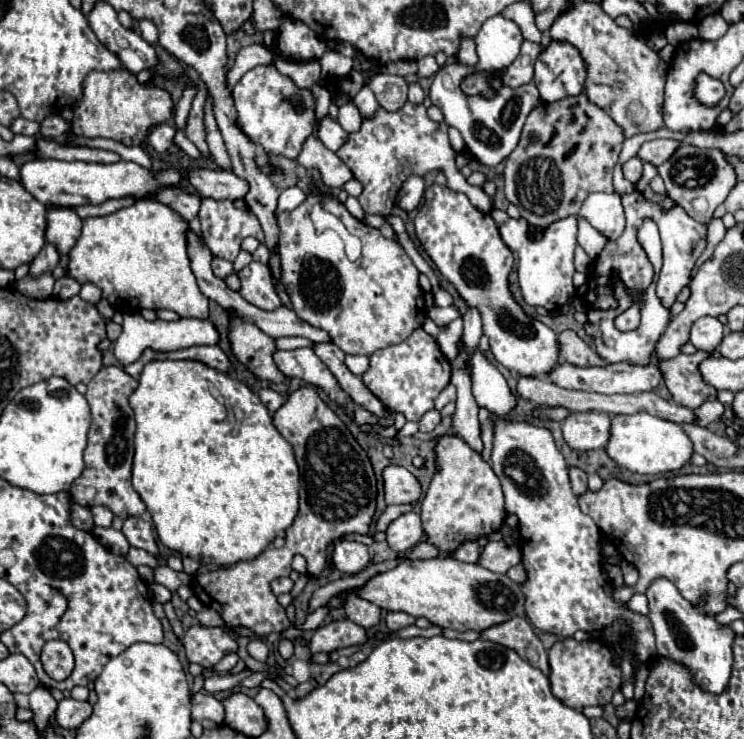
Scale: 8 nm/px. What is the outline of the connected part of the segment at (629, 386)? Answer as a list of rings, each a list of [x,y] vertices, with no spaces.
[[[654,360],[648,366],[632,366],[628,362],[618,362],[618,364],[602,366],[602,368],[596,368],[596,366],[578,368],[564,362],[564,364],[558,364],[550,372],[550,378],[554,384],[568,390],[586,390],[586,392],[598,392],[598,394],[638,394],[638,392],[654,390],[662,380],[662,372],[658,370]]]

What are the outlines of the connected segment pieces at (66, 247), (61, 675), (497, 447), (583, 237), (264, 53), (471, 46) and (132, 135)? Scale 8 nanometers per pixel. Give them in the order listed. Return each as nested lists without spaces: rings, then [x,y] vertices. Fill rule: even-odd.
[[[56,208],[46,214],[46,240],[56,244],[60,252],[60,262],[52,270],[54,278],[60,278],[66,274],[68,252],[76,244],[80,230],[82,230],[82,220],[70,208]]]
[[[50,640],[42,648],[42,666],[46,674],[56,681],[62,681],[74,670],[74,654],[64,640]]]
[[[474,350],[474,356],[470,356],[470,376],[478,406],[494,416],[492,468],[502,482],[506,512],[518,516],[518,546],[528,572],[528,580],[522,584],[528,620],[544,632],[568,638],[574,636],[576,630],[592,632],[610,626],[616,618],[628,618],[632,622],[632,632],[628,636],[636,640],[634,652],[638,660],[646,662],[654,658],[656,646],[650,620],[616,604],[612,586],[602,576],[600,528],[590,516],[580,512],[578,500],[570,488],[566,460],[556,448],[552,432],[526,420],[508,418],[518,400],[500,370],[480,350]],[[546,570],[552,572],[546,576]]]
[[[578,218],[578,232],[577,232],[577,243],[593,260],[598,257],[605,244],[606,237],[594,230],[584,218]],[[596,248],[596,252],[592,252]]]
[[[252,44],[242,48],[234,60],[234,66],[226,72],[226,86],[232,88],[248,70],[260,64],[270,64],[274,58],[276,58],[276,52],[262,44]]]
[[[462,36],[460,46],[458,46],[456,60],[458,60],[460,64],[466,64],[466,66],[474,66],[474,64],[476,64],[476,44],[474,44],[474,38]]]
[[[124,68],[108,72],[90,72],[82,82],[82,98],[74,106],[72,132],[86,138],[110,138],[126,146],[140,146],[150,128],[172,116],[172,100],[166,90],[150,84],[138,84],[136,76]]]

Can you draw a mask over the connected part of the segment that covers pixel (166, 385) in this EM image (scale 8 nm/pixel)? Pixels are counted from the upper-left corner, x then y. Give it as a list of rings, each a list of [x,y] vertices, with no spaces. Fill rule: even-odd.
[[[150,360],[150,364],[144,366],[138,378],[138,388],[130,396],[130,406],[136,418],[136,436],[134,436],[136,454],[134,454],[134,466],[132,466],[132,486],[138,492],[138,496],[144,500],[148,512],[152,514],[154,528],[164,546],[184,556],[190,556],[194,560],[202,560],[204,564],[228,566],[240,560],[256,558],[280,532],[292,526],[298,514],[298,488],[300,488],[300,472],[294,460],[294,450],[292,450],[292,444],[286,438],[282,438],[282,434],[274,428],[268,408],[246,384],[198,360]]]

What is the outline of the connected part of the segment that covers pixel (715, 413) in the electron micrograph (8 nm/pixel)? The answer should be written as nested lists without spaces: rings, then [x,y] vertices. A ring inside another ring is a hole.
[[[708,400],[706,404],[702,404],[694,410],[694,416],[698,416],[698,420],[694,420],[694,424],[708,426],[710,422],[718,420],[722,414],[724,414],[724,406],[718,400]]]

